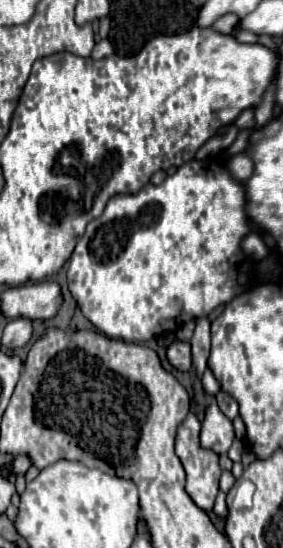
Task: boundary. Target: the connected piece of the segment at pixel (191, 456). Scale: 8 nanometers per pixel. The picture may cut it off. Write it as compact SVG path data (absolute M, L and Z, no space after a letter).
M188 413L184 423L178 427L176 453L186 469L186 493L200 509L210 511L214 507L222 471L218 465L218 455L210 449L200 449L200 443L196 441L198 433L200 421L194 413Z

